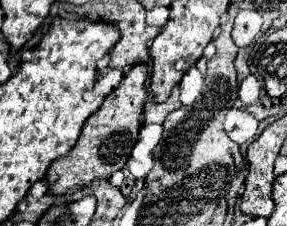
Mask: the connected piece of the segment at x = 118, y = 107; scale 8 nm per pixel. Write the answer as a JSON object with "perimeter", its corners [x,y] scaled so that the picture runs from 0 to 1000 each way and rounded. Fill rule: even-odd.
{"perimeter":[[[470,283],[449,301],[422,372],[366,434],[359,469],[331,496],[331,513],[303,531],[261,655],[240,681],[199,699],[192,726],[171,735],[157,770],[157,796],[171,814],[171,858],[268,850],[303,814],[317,814],[331,788],[380,788],[401,752],[422,752],[436,735],[477,628],[484,566],[498,549],[498,469],[512,442],[505,354],[512,354],[505,283]]]}

